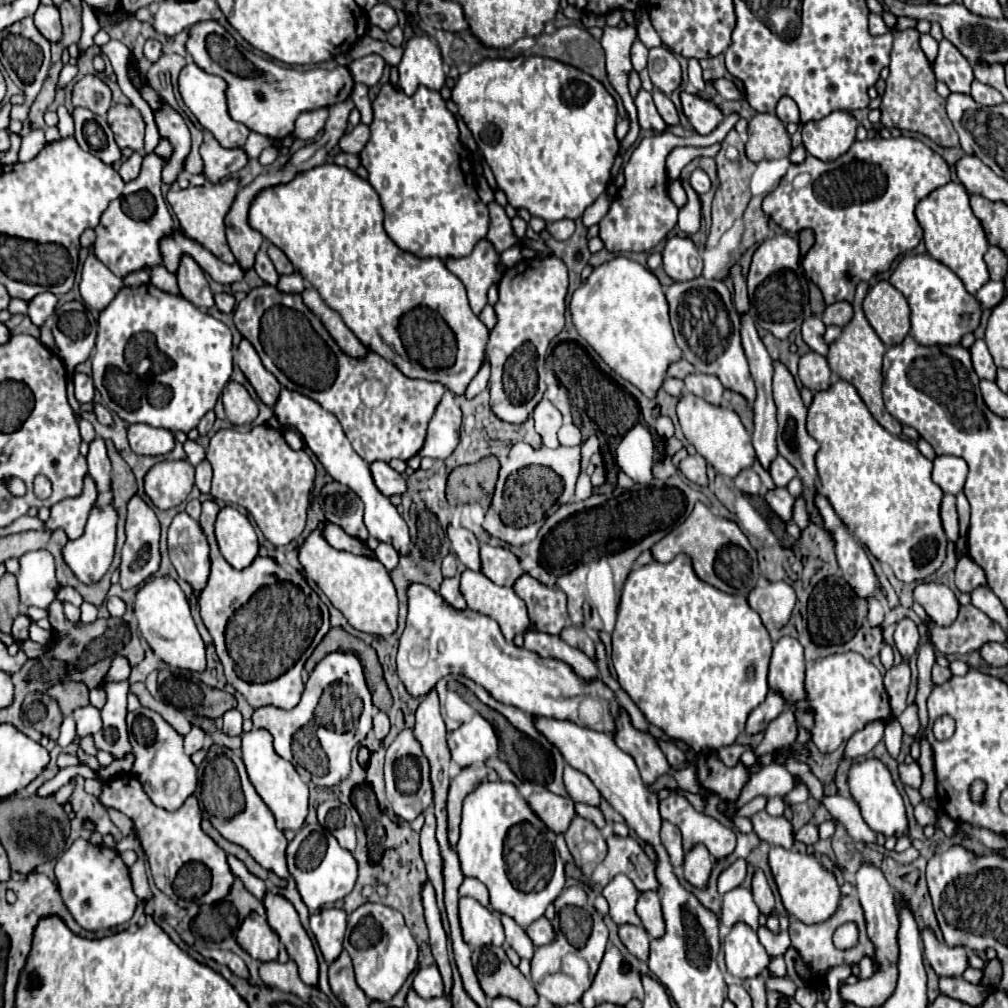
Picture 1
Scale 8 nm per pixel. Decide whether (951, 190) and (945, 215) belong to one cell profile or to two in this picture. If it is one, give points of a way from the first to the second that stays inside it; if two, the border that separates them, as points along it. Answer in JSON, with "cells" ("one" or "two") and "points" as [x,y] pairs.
{"cells":"one","points":[[941,202]]}

